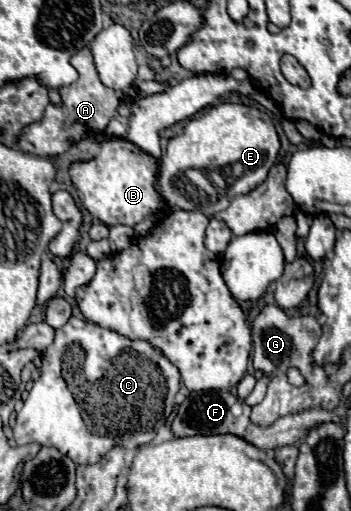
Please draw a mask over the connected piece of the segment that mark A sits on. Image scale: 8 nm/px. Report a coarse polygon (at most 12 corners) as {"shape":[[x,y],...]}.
{"shape":[[92,53],[72,59],[80,79],[60,87],[18,145],[58,157],[102,133],[118,93],[100,83]]}

